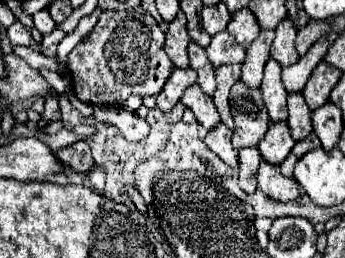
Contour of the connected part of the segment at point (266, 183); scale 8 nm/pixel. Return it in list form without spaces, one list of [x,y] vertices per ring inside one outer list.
[[[262,161],[258,169],[258,189],[262,189],[268,197],[276,201],[294,201],[300,195],[300,185],[294,177],[282,177],[278,173],[278,165],[270,165]]]

